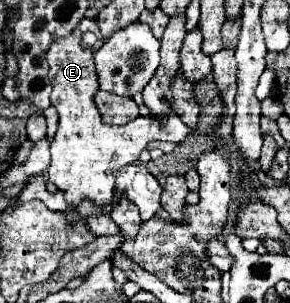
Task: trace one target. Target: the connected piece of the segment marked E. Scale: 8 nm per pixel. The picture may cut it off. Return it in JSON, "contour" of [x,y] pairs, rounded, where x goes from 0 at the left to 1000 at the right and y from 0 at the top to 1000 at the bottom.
{"contour":[[[286,59],[238,119],[190,132],[162,172],[162,205],[176,218],[169,257],[183,284],[176,343],[203,370],[203,422],[176,469],[176,541],[162,554],[162,581],[169,601],[224,634],[238,673],[272,673],[279,653],[314,653],[328,673],[376,686],[376,667],[390,660],[390,581],[403,554],[472,535],[486,495],[500,495],[521,462],[638,462],[652,422],[597,370],[576,409],[528,396],[528,383],[479,383],[459,396],[459,409],[431,416],[355,409],[321,330],[328,304],[341,297],[321,185],[355,152],[355,139],[362,125],[341,106],[334,73],[321,59]]]}

